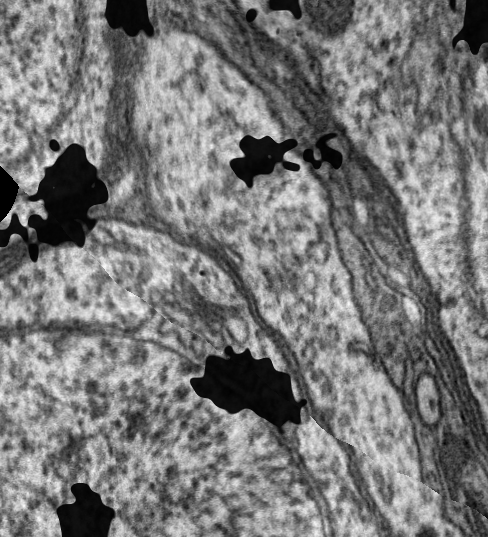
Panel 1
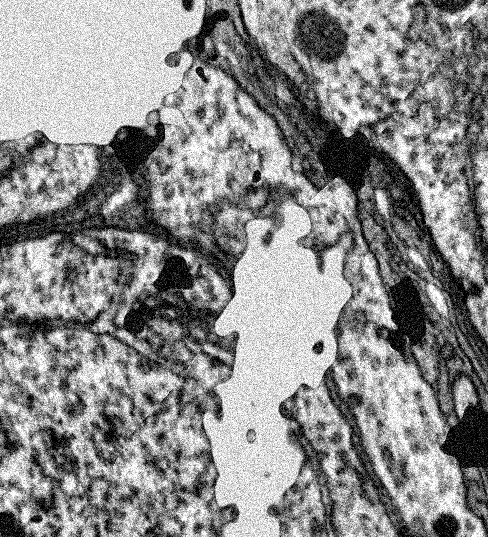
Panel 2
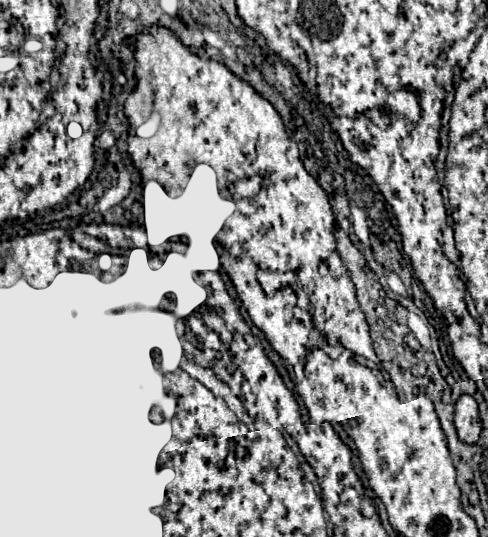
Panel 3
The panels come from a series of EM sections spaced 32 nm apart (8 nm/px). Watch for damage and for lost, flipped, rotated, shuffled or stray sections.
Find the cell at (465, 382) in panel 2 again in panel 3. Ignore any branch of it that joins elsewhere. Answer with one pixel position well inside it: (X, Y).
(467, 418)

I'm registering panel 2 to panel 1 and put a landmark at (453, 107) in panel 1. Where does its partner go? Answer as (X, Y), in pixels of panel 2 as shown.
(472, 117)

